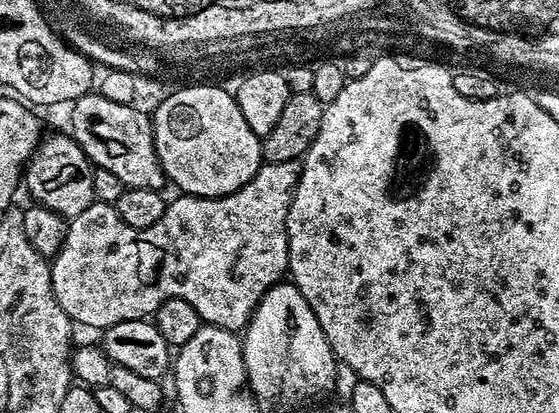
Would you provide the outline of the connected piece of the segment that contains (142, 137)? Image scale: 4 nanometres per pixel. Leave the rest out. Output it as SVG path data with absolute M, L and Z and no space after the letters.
M89 91L82 95L71 106L72 109L72 129L70 136L76 140L78 147L88 156L89 161L97 169L111 171L113 175L118 175L122 179L125 189L134 187L146 187L147 189L163 190L166 185L164 169L160 165L160 160L156 154L156 144L149 118L143 113L135 113L124 105L117 105L112 97L105 97L103 92Z

